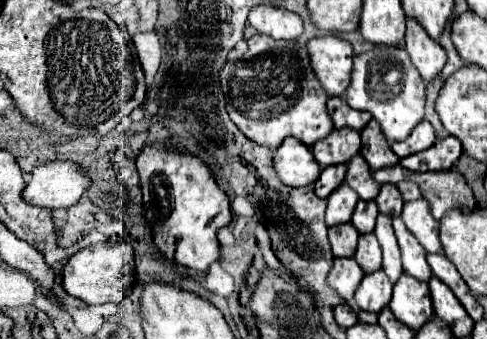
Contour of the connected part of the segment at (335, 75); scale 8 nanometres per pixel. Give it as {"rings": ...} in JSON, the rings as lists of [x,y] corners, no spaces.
{"rings":[[[328,34],[308,42],[312,70],[328,96],[342,96],[350,84],[352,72],[352,46],[350,42]]]}

